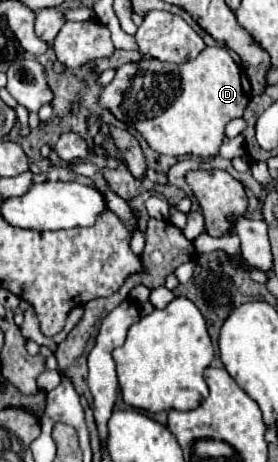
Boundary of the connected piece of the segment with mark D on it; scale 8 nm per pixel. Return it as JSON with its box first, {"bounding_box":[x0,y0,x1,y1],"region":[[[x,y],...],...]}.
{"bounding_box":[98,46,250,158],"region":[[[218,46],[202,50],[196,60],[186,64],[170,64],[156,58],[124,64],[116,68],[114,80],[102,88],[102,94],[98,100],[100,108],[112,112],[114,118],[124,122],[126,126],[136,128],[154,152],[166,154],[166,156],[192,154],[200,158],[218,156],[226,124],[234,118],[240,118],[248,102],[250,102],[250,82],[244,70],[232,60],[226,48],[218,48]]]}

